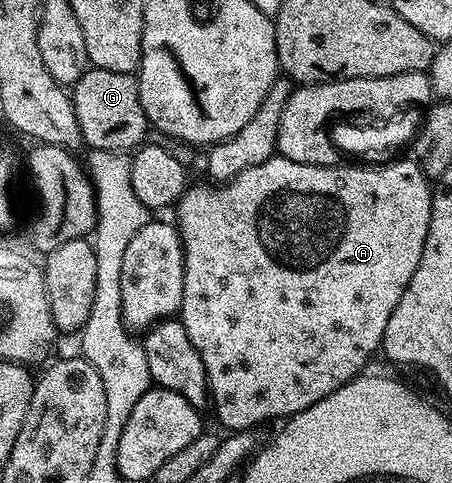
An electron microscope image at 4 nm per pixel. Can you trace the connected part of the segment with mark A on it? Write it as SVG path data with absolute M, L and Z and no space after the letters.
M274 157L263 161L263 165L255 165L251 169L243 169L243 173L239 173L234 179L220 185L208 185L209 187L195 187L189 185L182 193L179 200L175 204L177 211L177 219L175 218L175 226L178 234L181 235L181 244L183 245L183 253L185 254L185 272L183 273L183 301L179 318L181 324L187 329L187 337L191 337L191 345L195 345L195 353L199 353L199 357L203 357L203 365L207 373L207 385L209 386L209 397L211 400L211 411L217 414L217 419L226 428L226 432L247 431L250 429L260 428L260 423L265 423L268 419L284 420L290 415L297 415L303 409L307 409L311 405L315 405L315 401L323 401L323 397L327 397L331 393L335 393L335 389L339 389L343 385L347 385L350 381L357 378L366 370L365 367L369 363L369 358L373 354L378 354L381 346L381 338L387 329L387 321L391 321L391 313L395 313L395 305L399 305L399 297L403 297L403 289L407 289L407 285L411 285L411 277L415 274L416 267L419 266L419 257L423 257L423 245L427 241L427 229L431 221L431 201L433 193L431 190L430 180L426 179L421 167L409 157L401 159L398 163L395 161L386 162L386 167L324 167L320 162L315 165L307 165L306 163L296 163L290 159Z

